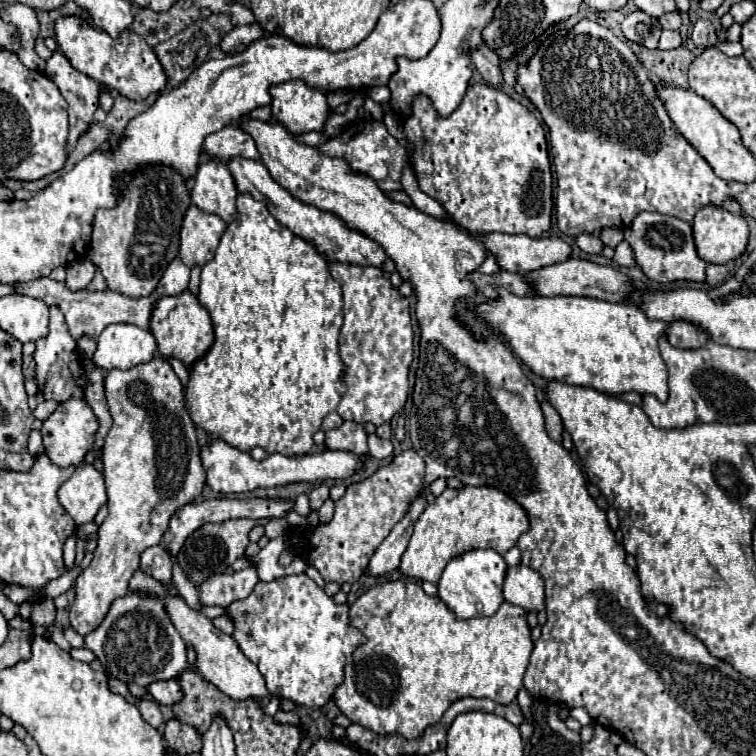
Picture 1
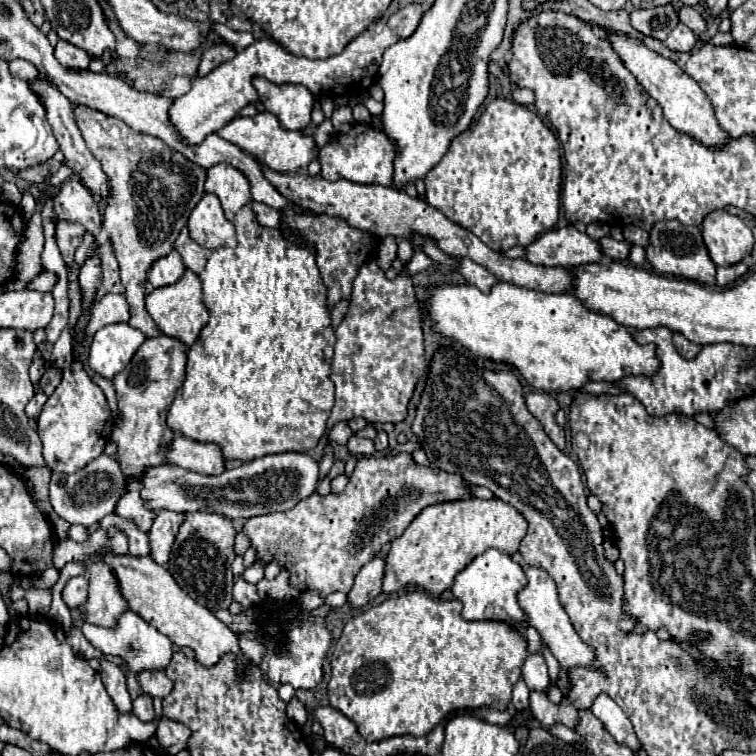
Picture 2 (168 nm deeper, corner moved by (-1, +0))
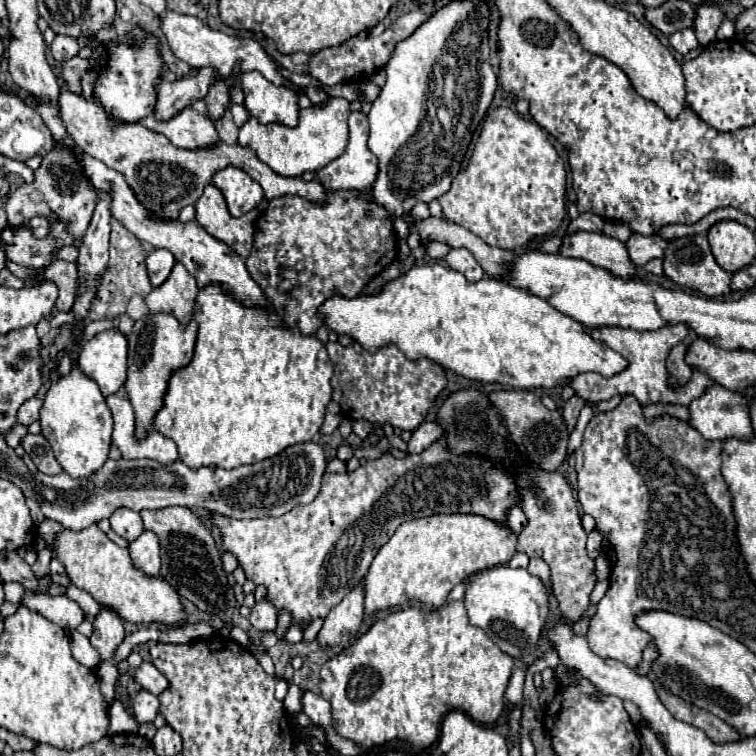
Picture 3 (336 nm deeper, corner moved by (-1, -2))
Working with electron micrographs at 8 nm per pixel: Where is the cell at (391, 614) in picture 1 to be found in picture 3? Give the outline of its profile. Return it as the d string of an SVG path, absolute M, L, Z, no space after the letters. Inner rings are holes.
M452 601L434 611L408 607L380 619L354 645L326 661L320 671L320 693L332 707L334 729L340 737L364 749L382 747L388 741L404 741L410 747L426 749L438 739L442 715L454 709L466 711L476 723L492 725L504 709L504 691L514 659L502 653L488 635L468 623L464 601Z

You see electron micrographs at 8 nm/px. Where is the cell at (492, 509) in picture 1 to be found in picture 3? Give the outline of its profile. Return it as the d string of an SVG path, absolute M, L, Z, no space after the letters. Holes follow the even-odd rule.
M430 515L402 523L390 541L376 553L364 579L364 619L404 601L442 607L454 585L468 575L506 563L516 553L516 535L506 527L478 515Z

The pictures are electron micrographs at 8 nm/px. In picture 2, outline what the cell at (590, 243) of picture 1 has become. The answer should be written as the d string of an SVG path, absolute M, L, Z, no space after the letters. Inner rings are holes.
M602 237L598 239L598 245L602 249L602 253L606 257L610 257L612 261L624 261L628 257L628 249L630 249L630 243L628 241L616 241L612 237Z

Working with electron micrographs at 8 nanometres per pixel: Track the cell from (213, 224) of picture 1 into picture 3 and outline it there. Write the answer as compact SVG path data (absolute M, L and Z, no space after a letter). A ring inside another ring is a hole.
M206 185L202 197L196 201L196 219L198 223L216 239L230 245L240 257L248 257L252 249L252 233L258 211L250 211L250 215L232 217L228 213L226 199L222 191L214 185Z

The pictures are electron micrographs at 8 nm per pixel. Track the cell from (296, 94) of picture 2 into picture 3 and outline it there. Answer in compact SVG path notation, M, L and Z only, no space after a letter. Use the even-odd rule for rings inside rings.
M250 71L240 77L244 91L244 107L260 123L282 123L296 127L298 123L298 93L288 87L278 87L264 79L262 73Z

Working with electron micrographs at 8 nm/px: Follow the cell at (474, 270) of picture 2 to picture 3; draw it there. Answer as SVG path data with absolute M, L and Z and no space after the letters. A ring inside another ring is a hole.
M460 247L460 249L450 249L450 253L446 255L446 263L448 263L452 269L464 273L468 281L480 281L480 279L484 277L482 267L476 263L474 255L472 255L468 249L464 249L464 247Z

